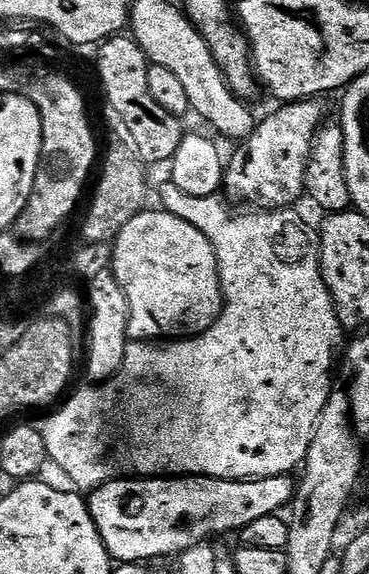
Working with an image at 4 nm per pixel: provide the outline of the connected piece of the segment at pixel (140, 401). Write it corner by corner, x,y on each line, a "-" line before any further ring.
170,180
164,182
164,186
159,190
159,198
163,201
160,202
162,209
189,224
193,224
193,228
205,232
209,244
213,244
213,252
217,256
219,279
223,289
223,310
219,313
219,319
201,335
182,340
132,341
125,352
123,369
111,381
95,388
95,391
88,398
82,398
79,394
73,395
71,399
68,397
54,411
56,414
47,423
42,423
41,429
48,459
53,463
53,466
55,462
57,469
63,470
64,476
72,482
70,485
79,492
90,492
111,481
112,478
124,476
204,474
210,478
228,478
234,482
246,482
248,478
276,478
282,474
290,475
292,472
298,471
306,463
307,453
313,444
313,432
317,428
317,420
331,395
333,375
337,370
335,357
338,354
340,357
345,346
345,338
343,342
345,331
343,325
339,323
331,293
319,267
318,233
313,229
313,226
311,230
310,224
301,215
294,214
296,211
291,208
282,210
247,208
244,209
244,214
235,214
231,218
230,208
232,209
232,207
219,194
188,196
185,192
181,192
181,188
177,188
175,182

